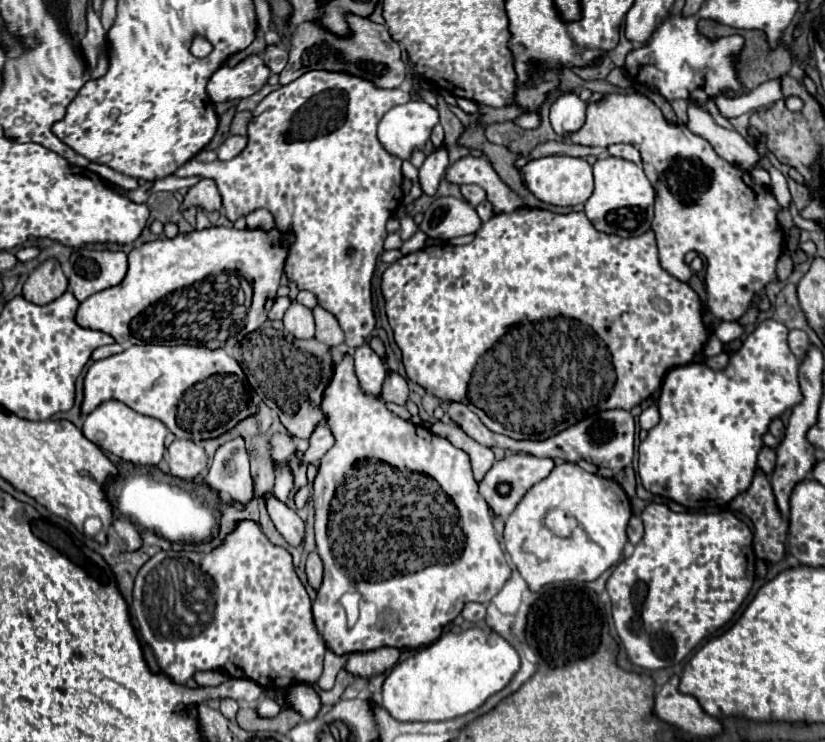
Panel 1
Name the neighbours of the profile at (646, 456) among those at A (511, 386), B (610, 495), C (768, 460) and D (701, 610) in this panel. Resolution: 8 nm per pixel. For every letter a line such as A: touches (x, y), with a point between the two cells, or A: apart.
A: touches (671, 369)
B: apart
C: touches (757, 457)
D: touches (696, 510)

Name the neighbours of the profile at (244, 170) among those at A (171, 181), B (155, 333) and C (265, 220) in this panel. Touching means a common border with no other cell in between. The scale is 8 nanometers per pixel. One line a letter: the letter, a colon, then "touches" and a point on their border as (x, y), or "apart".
A: touches (188, 176)
B: touches (282, 246)
C: touches (264, 209)

